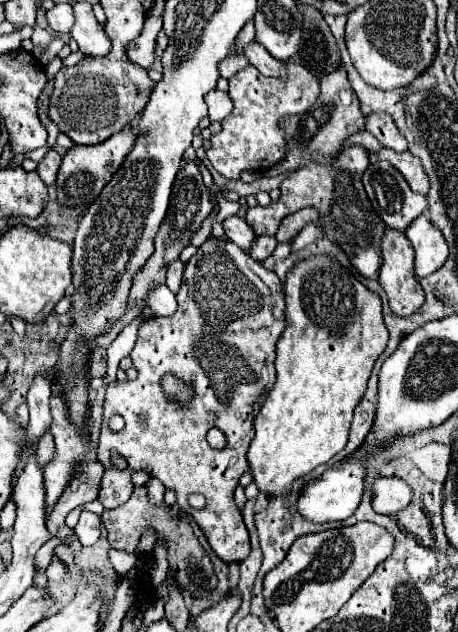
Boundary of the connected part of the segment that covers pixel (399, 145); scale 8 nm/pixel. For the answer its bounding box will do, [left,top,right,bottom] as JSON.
[366,113,408,153]

